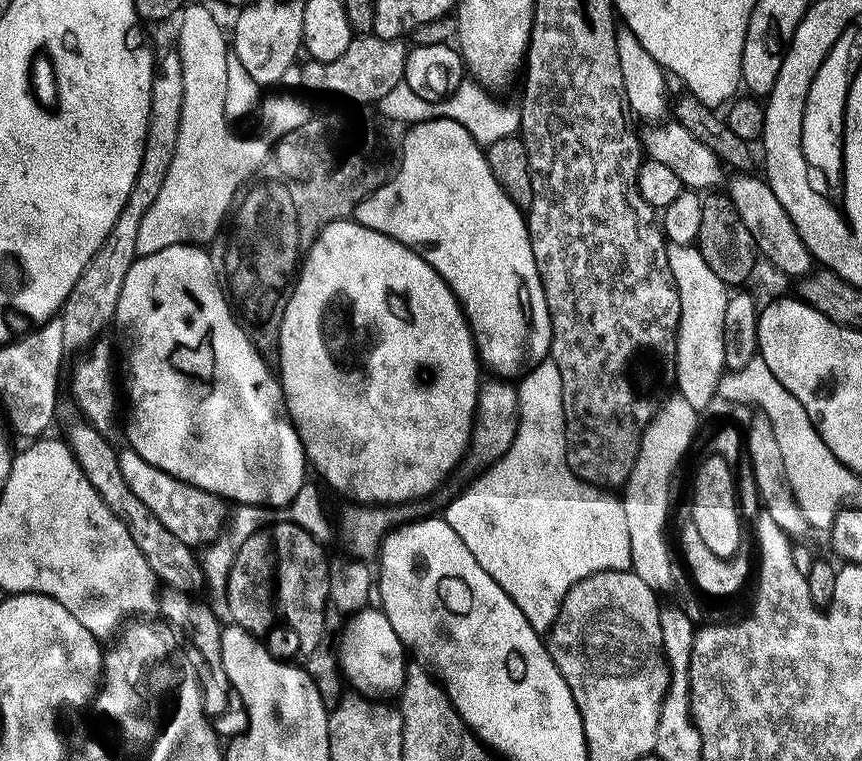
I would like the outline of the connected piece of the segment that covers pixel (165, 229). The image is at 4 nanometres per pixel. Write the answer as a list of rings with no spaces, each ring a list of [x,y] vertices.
[[[200,4],[193,8],[185,7],[182,16],[183,19],[179,21],[178,45],[182,58],[182,75],[186,81],[186,100],[182,102],[182,130],[178,134],[178,150],[174,154],[174,166],[170,166],[166,186],[162,186],[158,202],[150,206],[150,214],[146,214],[138,229],[138,257],[158,254],[179,244],[207,245],[207,240],[212,240],[219,234],[220,227],[222,232],[242,189],[266,162],[273,143],[306,126],[310,119],[307,106],[298,97],[284,92],[281,96],[272,96],[269,100],[267,97],[263,101],[264,132],[269,137],[232,136],[226,114],[229,37],[224,37],[211,10]]]

